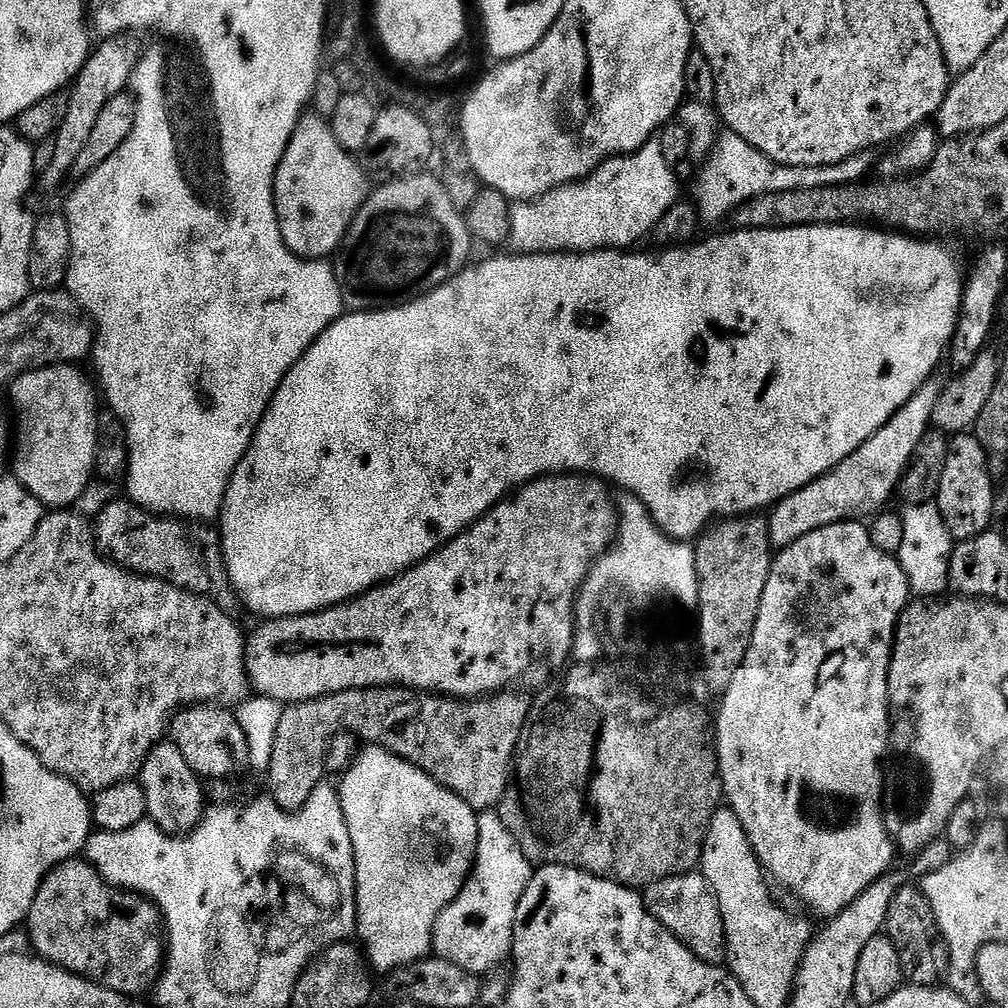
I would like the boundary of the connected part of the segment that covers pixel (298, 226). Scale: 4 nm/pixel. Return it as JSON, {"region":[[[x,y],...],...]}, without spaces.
{"region":[[[308,114],[296,125],[296,133],[292,135],[284,160],[279,170],[276,171],[274,199],[282,238],[288,249],[305,261],[316,262],[321,258],[328,258],[336,247],[337,251],[345,243],[356,213],[366,203],[364,172],[352,160],[355,159],[345,152],[342,145],[336,141],[331,127],[325,121],[323,124],[318,117]]]}

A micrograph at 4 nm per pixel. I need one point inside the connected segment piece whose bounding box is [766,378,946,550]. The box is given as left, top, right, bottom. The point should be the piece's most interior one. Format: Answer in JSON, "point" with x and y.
{"point":[860,485]}

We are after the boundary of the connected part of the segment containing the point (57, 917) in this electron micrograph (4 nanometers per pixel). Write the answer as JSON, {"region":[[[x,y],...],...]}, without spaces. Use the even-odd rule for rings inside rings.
{"region":[[[69,862],[44,879],[32,913],[27,918],[26,928],[32,931],[37,957],[122,996],[140,998],[143,992],[151,993],[162,971],[166,940],[162,935],[162,917],[156,905],[135,894],[111,890],[87,862]]]}

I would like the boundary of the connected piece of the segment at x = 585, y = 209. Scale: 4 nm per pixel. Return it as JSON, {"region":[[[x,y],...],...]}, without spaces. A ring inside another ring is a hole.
{"region":[[[641,150],[621,159],[613,172],[601,166],[587,176],[585,180],[557,188],[538,202],[526,202],[513,207],[510,244],[524,252],[539,252],[539,257],[556,258],[560,249],[568,254],[599,253],[601,250],[628,250],[644,235],[655,233],[657,224],[681,199],[680,184],[676,181],[677,173],[659,154]]]}

